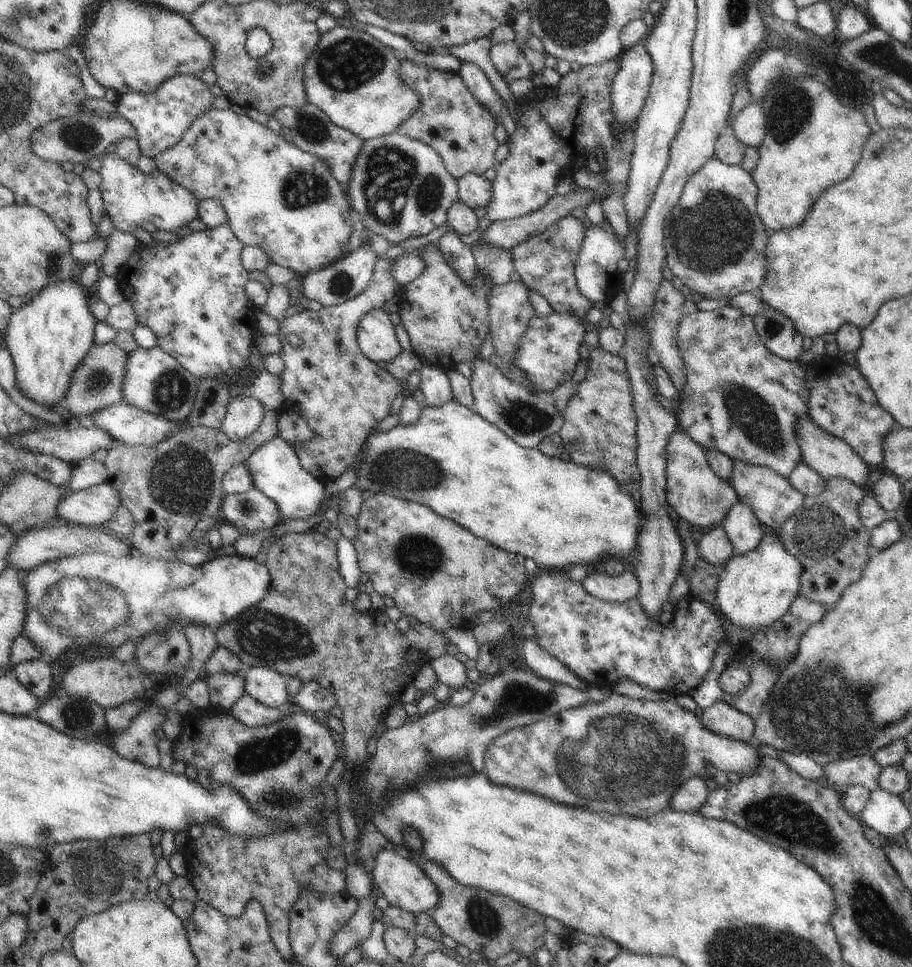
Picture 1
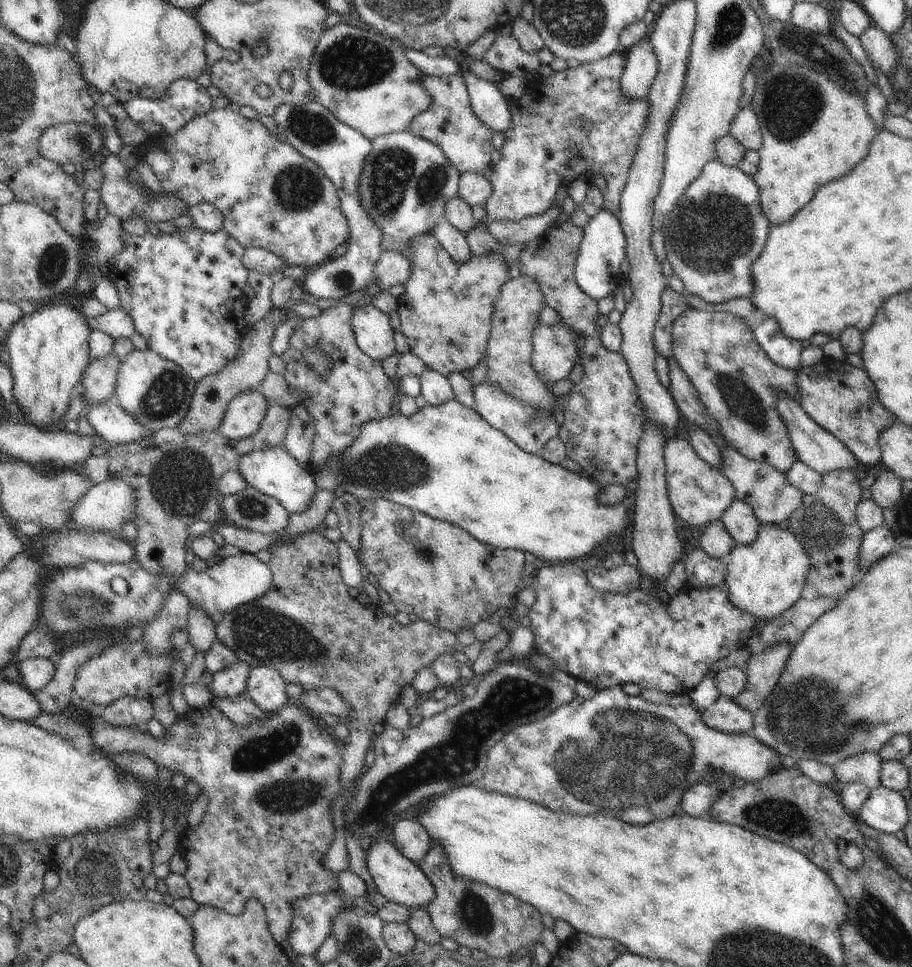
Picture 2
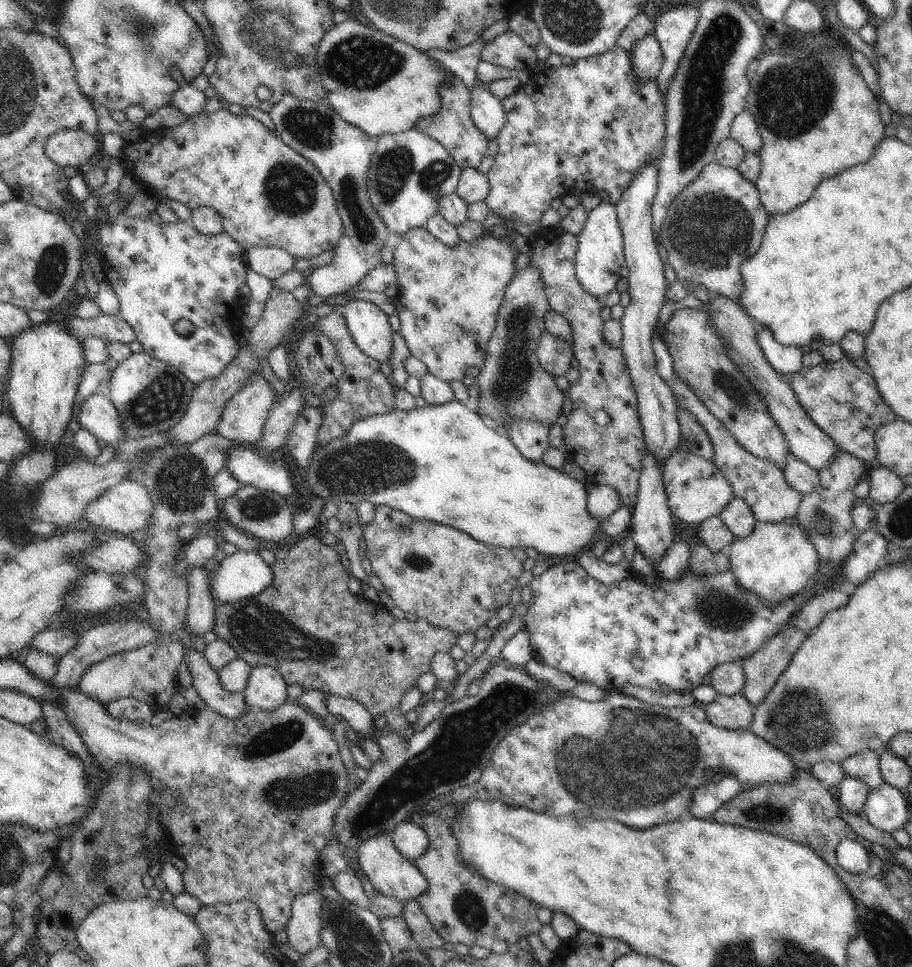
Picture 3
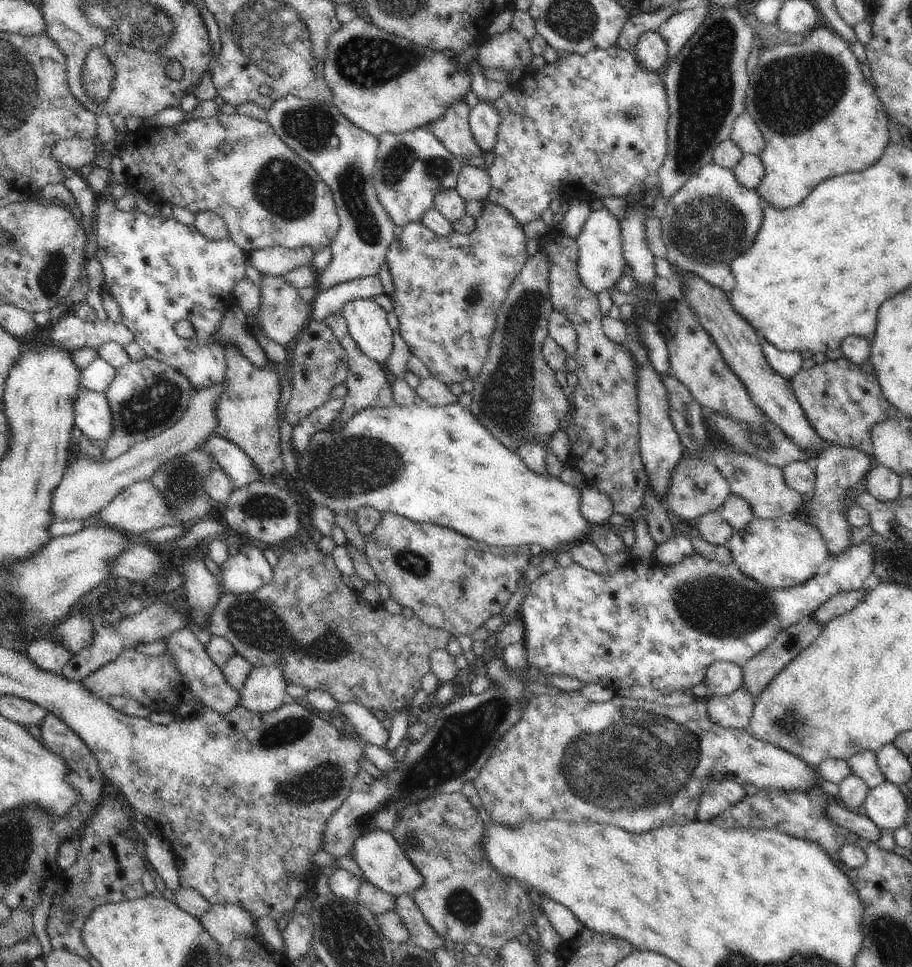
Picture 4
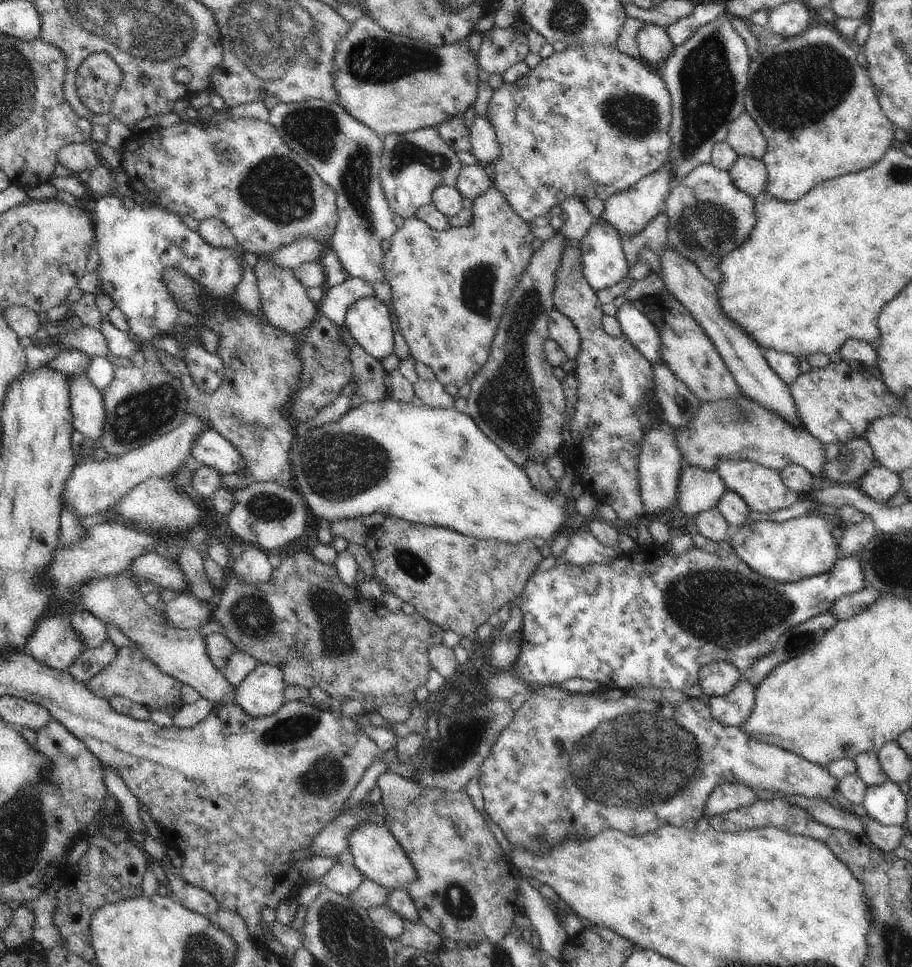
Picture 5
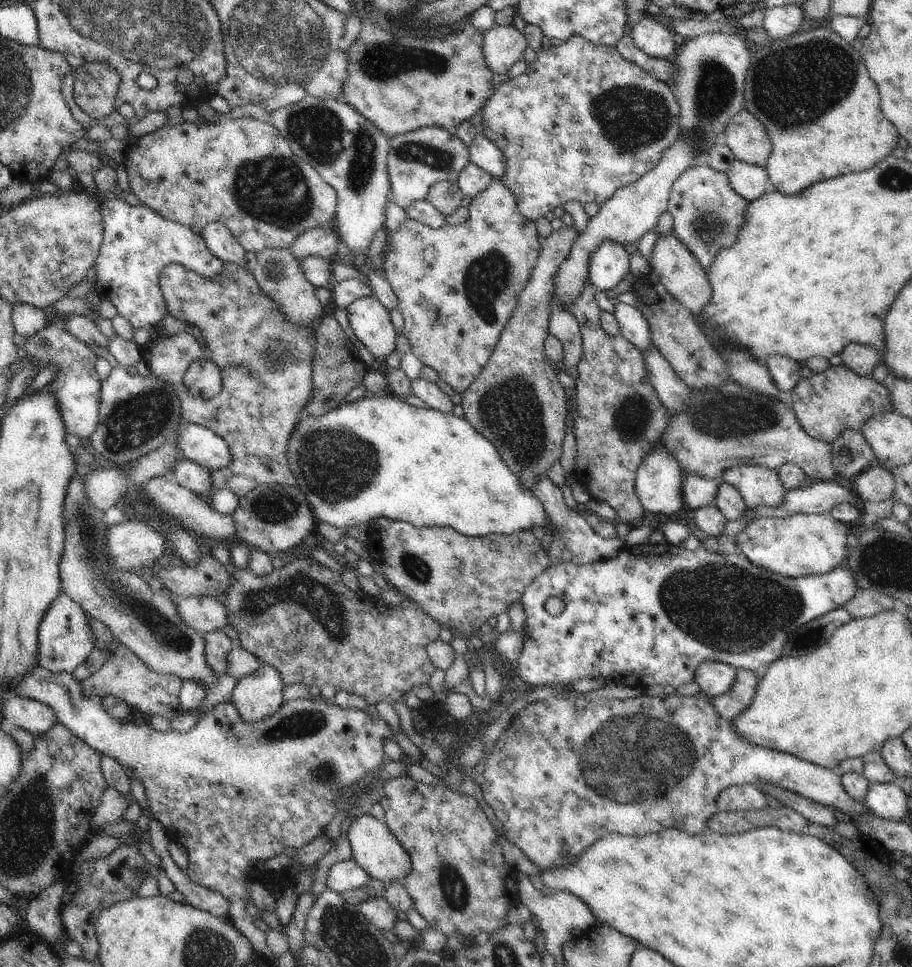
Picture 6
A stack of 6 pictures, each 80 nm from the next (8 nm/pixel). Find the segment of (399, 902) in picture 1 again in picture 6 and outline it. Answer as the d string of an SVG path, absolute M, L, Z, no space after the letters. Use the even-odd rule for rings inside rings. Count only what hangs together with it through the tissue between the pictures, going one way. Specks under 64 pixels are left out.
M364 814L352 822L349 828L348 840L352 848L354 862L364 868L372 878L390 884L396 881L403 881L412 872L412 864L408 852L402 847L398 838L370 814Z

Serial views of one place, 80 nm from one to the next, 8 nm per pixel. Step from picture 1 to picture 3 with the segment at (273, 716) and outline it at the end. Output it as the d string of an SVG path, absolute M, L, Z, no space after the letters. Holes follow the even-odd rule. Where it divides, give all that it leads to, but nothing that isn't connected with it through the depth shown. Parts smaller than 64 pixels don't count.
M183 642L183 658L188 664L193 680L193 686L198 696L204 700L212 711L228 718L239 717L244 711L249 711L243 692L228 692L221 685L219 674L205 659L205 654Z

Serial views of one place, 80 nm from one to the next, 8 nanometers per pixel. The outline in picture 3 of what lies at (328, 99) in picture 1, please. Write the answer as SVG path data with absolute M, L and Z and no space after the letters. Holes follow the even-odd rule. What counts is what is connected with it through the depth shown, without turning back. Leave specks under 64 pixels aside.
M354 18L336 24L324 35L317 50L316 66L319 82L327 92L326 102L348 124L371 137L406 132L414 129L420 119L438 114L441 109L441 85L448 83L454 76L443 64L430 58L427 52L377 28L365 26Z

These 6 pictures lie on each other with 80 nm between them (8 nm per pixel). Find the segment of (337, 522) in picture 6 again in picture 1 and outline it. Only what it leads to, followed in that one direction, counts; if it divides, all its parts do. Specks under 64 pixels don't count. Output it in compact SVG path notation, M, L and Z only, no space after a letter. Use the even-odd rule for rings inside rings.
M454 399L444 406L424 407L414 424L398 423L387 432L368 433L365 444L348 470L356 474L354 484L366 496L384 493L427 506L440 516L452 518L478 538L506 552L532 558L546 569L588 564L593 570L592 563L605 554L614 554L627 562L635 558L643 516L639 503L620 490L620 484L610 473L577 465L567 458L551 459L537 448L521 447L497 426Z

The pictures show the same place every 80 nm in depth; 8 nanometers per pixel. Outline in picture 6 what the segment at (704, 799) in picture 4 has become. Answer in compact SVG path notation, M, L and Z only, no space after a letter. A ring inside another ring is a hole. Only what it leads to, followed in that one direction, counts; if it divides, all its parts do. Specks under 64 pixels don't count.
M746 783L726 788L716 800L718 812L762 810L766 806L768 806L766 796L756 786Z

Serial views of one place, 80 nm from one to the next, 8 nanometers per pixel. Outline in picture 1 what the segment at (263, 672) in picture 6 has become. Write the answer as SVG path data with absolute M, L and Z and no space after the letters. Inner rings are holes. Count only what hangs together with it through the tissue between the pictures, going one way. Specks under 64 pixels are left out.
M251 667L245 669L245 692L258 702L280 708L290 700L287 693L287 679L270 667Z

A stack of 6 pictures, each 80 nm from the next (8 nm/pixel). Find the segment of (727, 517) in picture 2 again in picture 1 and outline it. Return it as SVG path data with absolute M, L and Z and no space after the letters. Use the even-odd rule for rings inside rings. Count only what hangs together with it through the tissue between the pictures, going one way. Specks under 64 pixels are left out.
M736 501L720 524L733 544L734 555L749 553L763 539L764 526L750 506L743 502Z

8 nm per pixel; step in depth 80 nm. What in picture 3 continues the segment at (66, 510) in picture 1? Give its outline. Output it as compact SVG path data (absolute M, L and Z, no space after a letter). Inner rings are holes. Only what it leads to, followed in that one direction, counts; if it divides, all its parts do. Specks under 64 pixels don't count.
M124 481L109 488L101 498L89 504L84 518L97 527L97 531L128 536L151 523L153 502L148 489L138 481Z

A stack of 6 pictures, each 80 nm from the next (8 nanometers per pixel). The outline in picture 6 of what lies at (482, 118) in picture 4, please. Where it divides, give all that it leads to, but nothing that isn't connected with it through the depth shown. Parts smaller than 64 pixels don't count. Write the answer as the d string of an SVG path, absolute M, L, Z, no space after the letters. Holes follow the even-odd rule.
M484 134L475 135L473 142L469 145L470 163L486 170L494 178L502 179L506 174L506 158L498 146Z

